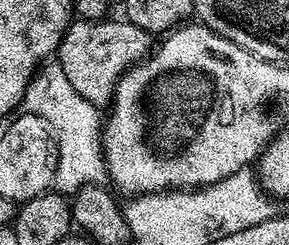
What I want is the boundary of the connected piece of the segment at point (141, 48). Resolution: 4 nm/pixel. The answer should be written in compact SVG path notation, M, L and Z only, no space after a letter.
M105 18L103 20L73 19L60 39L58 63L62 66L70 86L94 107L104 110L111 105L112 96L121 76L134 64L141 63L154 47L153 33L134 26L128 20Z

